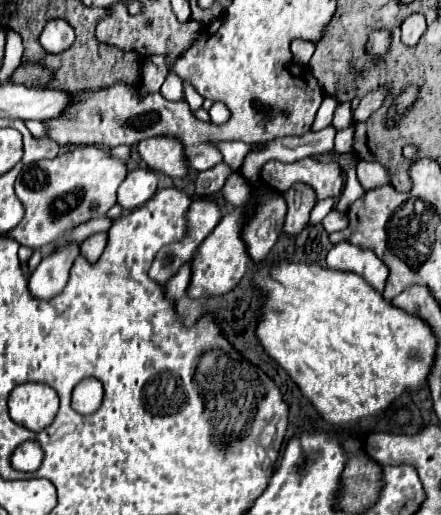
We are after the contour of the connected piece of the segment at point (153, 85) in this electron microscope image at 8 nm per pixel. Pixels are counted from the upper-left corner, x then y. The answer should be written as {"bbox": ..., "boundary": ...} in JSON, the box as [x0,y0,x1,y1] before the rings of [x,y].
{"bbox":[142,55,168,93],"boundary":[[[148,55],[144,63],[144,85],[142,93],[158,91],[168,75],[168,57],[166,55]]]}

